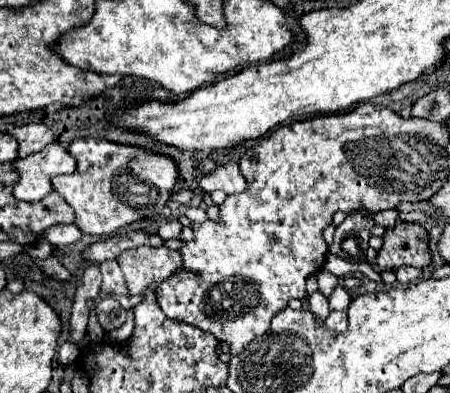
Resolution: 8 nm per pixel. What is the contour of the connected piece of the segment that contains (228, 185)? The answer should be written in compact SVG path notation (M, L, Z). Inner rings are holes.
M237 163L221 165L211 175L201 179L201 189L207 191L207 193L213 193L213 191L221 189L227 195L231 195L231 193L245 191L245 187L247 187L247 183L245 183L245 177L241 175Z

